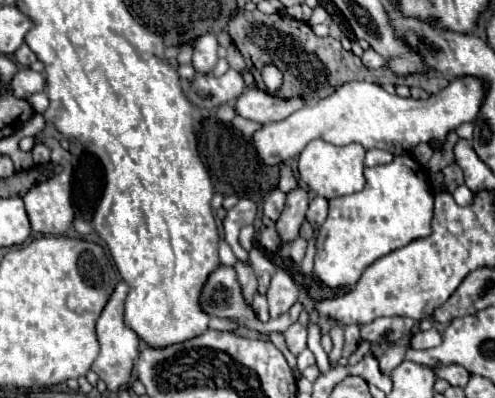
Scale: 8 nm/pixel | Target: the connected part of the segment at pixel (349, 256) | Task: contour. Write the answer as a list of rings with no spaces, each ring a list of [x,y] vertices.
[[[399,155],[387,165],[377,165],[371,169],[365,169],[365,189],[353,195],[337,197],[329,201],[329,217],[323,223],[319,237],[317,237],[317,253],[315,253],[315,275],[327,285],[327,287],[351,287],[359,281],[363,271],[375,263],[379,257],[405,247],[407,243],[429,237],[431,221],[433,221],[433,193],[427,183],[427,171],[411,159],[411,155]]]

